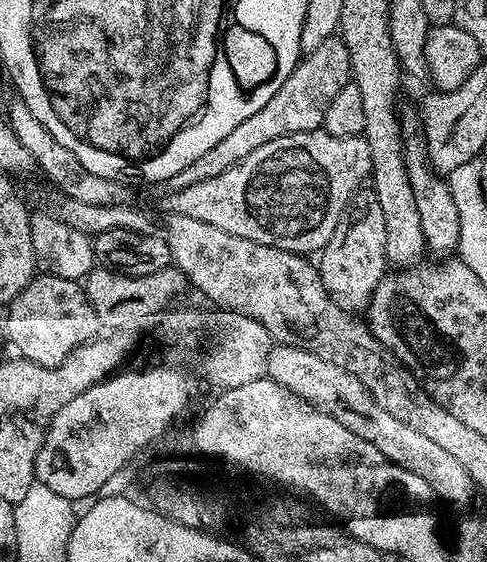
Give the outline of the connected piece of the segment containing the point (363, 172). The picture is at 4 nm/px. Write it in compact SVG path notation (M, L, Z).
M324 129L308 130L279 136L255 148L251 156L244 158L239 165L227 168L227 172L214 178L199 180L182 190L172 191L168 195L168 209L175 214L191 216L191 220L203 220L215 228L223 228L223 232L231 232L231 236L255 240L255 244L274 246L292 254L313 256L325 249L335 228L343 220L343 215L354 197L353 189L357 182L365 182L369 177L368 144L363 137L333 138Z

